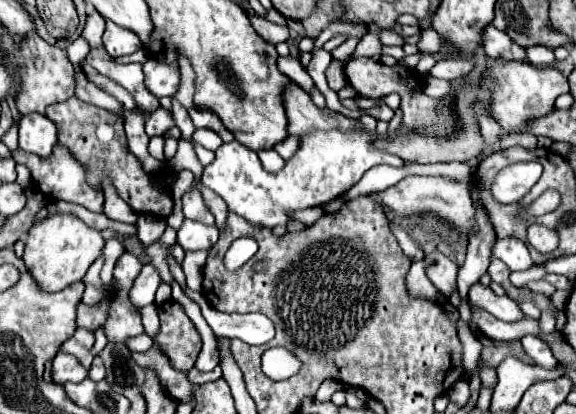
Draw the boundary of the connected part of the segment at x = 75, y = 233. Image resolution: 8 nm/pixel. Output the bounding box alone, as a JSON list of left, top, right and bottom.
[22,215,104,293]

